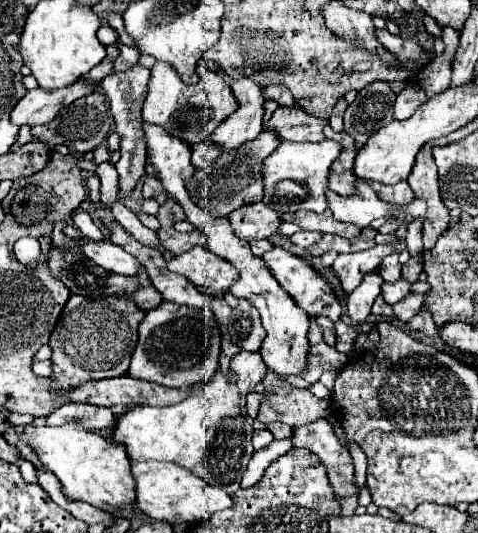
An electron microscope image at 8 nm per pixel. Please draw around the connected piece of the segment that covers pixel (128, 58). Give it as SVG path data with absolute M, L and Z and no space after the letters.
M118 42L118 48L120 48L120 54L118 54L118 58L114 60L114 70L116 70L116 72L128 70L128 68L132 68L132 66L140 60L140 52L134 50L132 46L126 46L126 44Z

